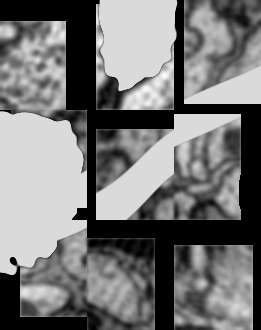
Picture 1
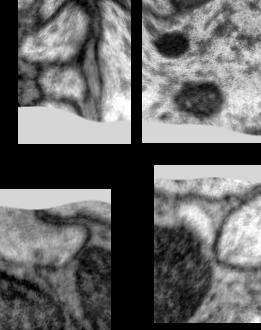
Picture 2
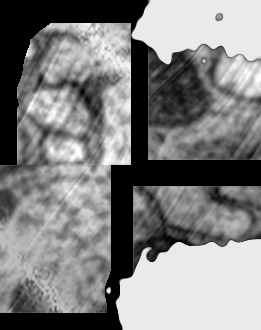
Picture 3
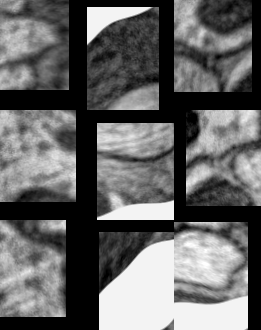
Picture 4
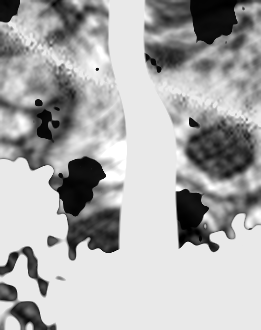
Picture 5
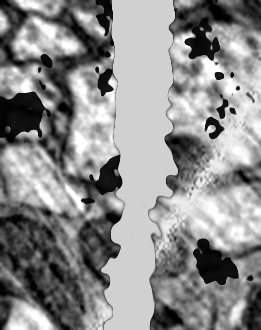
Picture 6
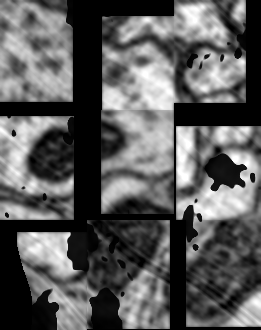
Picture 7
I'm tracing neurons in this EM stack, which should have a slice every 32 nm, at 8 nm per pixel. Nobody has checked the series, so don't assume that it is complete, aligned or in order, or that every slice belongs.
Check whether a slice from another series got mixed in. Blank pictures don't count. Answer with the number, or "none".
1

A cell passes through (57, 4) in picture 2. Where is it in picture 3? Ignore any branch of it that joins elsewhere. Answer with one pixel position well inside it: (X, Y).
(70, 61)

